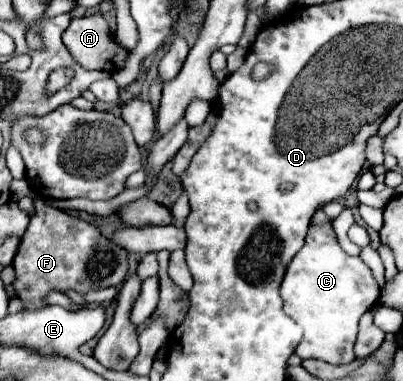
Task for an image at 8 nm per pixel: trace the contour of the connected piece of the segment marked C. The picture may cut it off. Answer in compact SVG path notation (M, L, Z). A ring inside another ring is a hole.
M331 224L309 228L305 246L293 256L293 262L289 262L279 292L281 292L285 314L303 326L303 338L295 350L303 360L319 358L319 360L325 360L331 364L347 364L355 358L353 344L355 344L355 336L357 336L357 322L379 300L379 288L377 288L367 264L361 258L353 258L343 252L343 248L339 246L339 242L335 238Z

